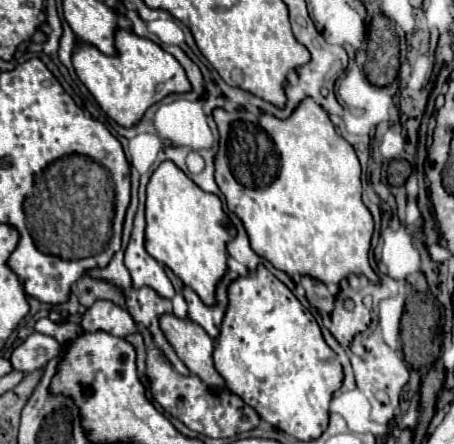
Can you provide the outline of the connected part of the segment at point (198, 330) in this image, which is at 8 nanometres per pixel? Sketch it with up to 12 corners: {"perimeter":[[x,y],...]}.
{"perimeter":[[175,315],[161,329],[187,369],[225,389],[213,367],[215,341],[203,327]]}

